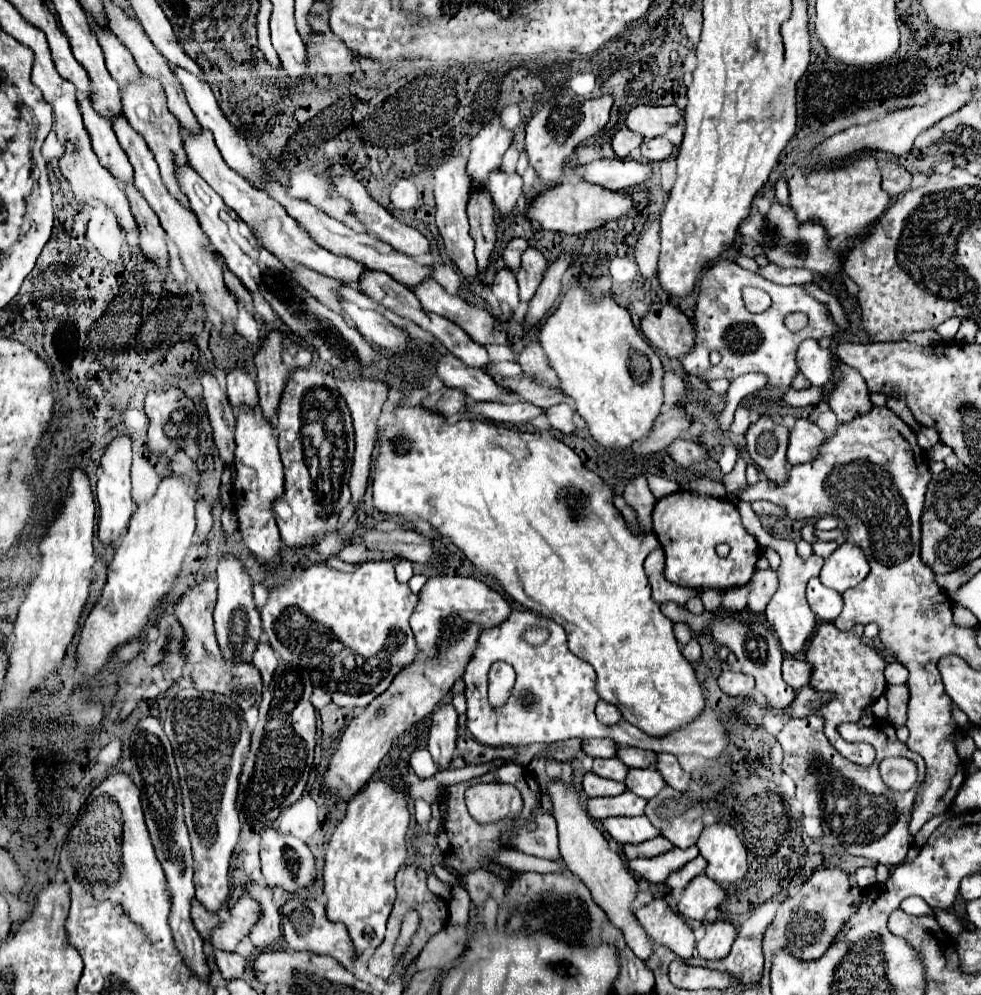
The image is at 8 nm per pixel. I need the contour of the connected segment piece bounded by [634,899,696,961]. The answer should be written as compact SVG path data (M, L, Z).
M654 899L652 903L640 907L634 915L654 945L670 949L684 961L692 957L696 947L694 933L664 899Z

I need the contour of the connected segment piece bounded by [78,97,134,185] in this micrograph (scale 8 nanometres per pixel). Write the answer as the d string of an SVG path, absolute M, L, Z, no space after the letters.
M88 97L78 99L80 111L84 115L84 125L92 137L92 149L96 151L100 163L120 181L126 185L132 185L132 165L128 161L128 155L124 153L124 149L120 147L116 133L112 129L112 125L108 121L104 121L104 117L100 117L94 109L92 103L88 101Z

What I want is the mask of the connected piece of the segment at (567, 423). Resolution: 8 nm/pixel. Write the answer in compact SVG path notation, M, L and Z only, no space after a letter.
M560 403L554 407L544 409L544 417L548 419L550 427L562 431L562 433L574 433L574 421L572 421L572 407L568 403Z

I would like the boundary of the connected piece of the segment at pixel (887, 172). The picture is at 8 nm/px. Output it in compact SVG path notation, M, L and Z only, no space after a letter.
M886 161L882 167L882 189L890 197L906 193L912 189L912 175L896 161Z

